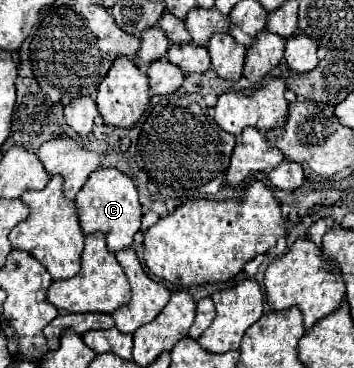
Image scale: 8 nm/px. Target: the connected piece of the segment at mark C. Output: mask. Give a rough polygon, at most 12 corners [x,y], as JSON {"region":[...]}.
{"region":[[98,169],[76,195],[80,229],[112,253],[140,231],[132,179]]}

